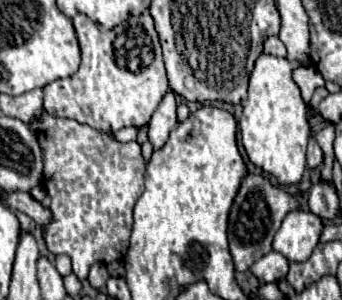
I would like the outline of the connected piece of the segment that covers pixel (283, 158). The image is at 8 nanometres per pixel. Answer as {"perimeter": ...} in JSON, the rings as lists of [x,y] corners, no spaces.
{"perimeter":[[[262,53],[254,65],[254,71],[250,75],[250,87],[248,87],[248,97],[241,103],[243,107],[242,117],[240,117],[240,133],[242,133],[242,143],[250,161],[258,167],[262,167],[266,173],[272,173],[282,185],[292,185],[302,179],[302,173],[306,169],[306,143],[310,137],[310,123],[306,119],[306,103],[302,101],[298,85],[292,81],[292,69],[296,65],[290,63],[284,57],[276,55],[266,55]]]}

